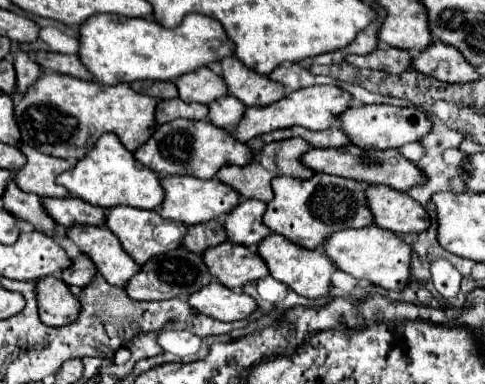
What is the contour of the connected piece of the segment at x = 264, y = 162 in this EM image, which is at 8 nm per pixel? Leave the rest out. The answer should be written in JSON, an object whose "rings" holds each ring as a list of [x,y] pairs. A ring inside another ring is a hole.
{"rings":[[[288,138],[288,140],[282,140],[282,142],[272,142],[272,144],[266,144],[260,152],[256,152],[254,160],[248,166],[224,166],[224,168],[220,168],[216,178],[220,182],[236,188],[242,198],[256,198],[256,200],[262,200],[262,202],[268,204],[274,198],[274,192],[272,192],[272,186],[270,186],[272,178],[276,178],[276,176],[310,178],[310,176],[316,174],[314,170],[310,170],[308,166],[302,164],[302,156],[310,148],[312,146],[302,138]]]}

